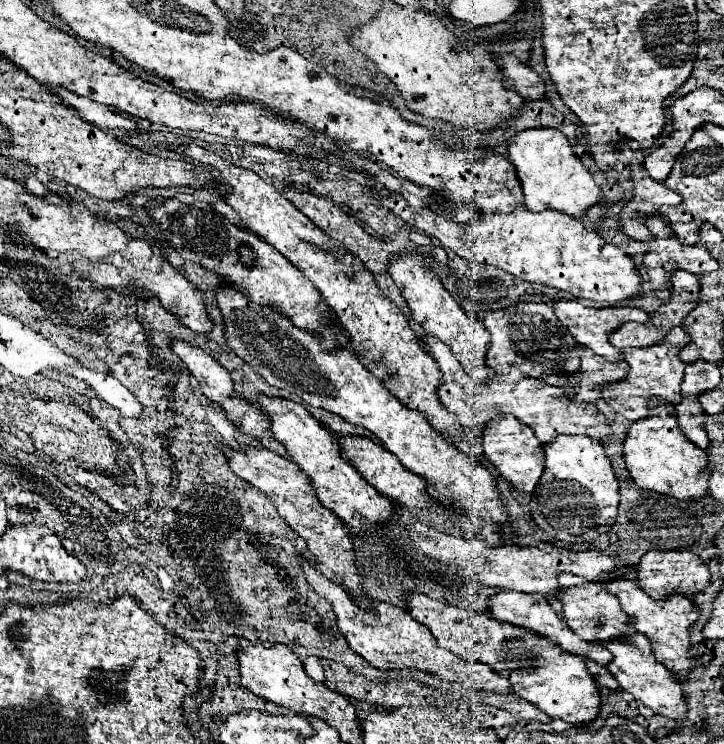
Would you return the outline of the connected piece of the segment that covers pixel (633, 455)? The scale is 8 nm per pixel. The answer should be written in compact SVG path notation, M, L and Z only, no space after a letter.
M676 415L636 421L626 435L624 461L630 477L642 489L674 499L702 499L708 495L708 459L700 447L684 439L684 433L676 427Z

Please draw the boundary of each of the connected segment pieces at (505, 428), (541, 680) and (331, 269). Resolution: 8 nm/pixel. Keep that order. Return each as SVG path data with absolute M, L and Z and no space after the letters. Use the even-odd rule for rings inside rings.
M508 415L506 419L502 417L502 419L488 423L484 429L484 453L486 453L486 459L500 471L500 475L506 481L510 481L518 491L524 491L524 493L534 491L544 471L544 447L528 425Z
M408 593L408 611L410 615L424 623L432 635L436 637L438 645L468 659L468 661L476 661L476 663L486 663L492 667L492 671L496 671L500 677L510 679L510 685L514 689L514 693L522 699L526 699L528 703L536 705L540 711L544 711L548 717L552 719L562 719L566 723L572 725L588 725L588 721L594 721L600 713L600 687L598 683L592 679L592 675L586 669L586 661L584 657L576 657L564 649L560 649L556 643L552 641L544 641L540 635L536 635L536 631L528 631L510 623L502 623L492 619L486 613L468 613L464 609L458 609L454 605L448 605L444 601L434 601L422 593Z
M182 145L178 147L180 155L186 155L190 159L198 159L204 165L214 167L218 173L222 173L228 181L228 185L232 187L230 193L226 193L226 203L246 221L246 225L256 231L256 235L260 235L266 243L272 243L272 247L276 247L292 265L296 265L312 283L314 287L322 293L324 301L332 307L332 311L338 315L340 325L350 333L350 341L352 341L352 349L356 353L356 357L360 359L360 363L374 375L378 377L384 387L396 395L396 399L400 399L400 403L408 409L416 409L420 413L426 415L428 423L446 439L450 441L456 449L464 451L468 457L478 459L478 443L482 441L482 429L484 427L462 427L456 419L456 415L452 415L440 401L438 401L438 387L442 383L442 371L438 367L438 363L422 351L422 347L418 345L418 339L414 335L414 331L410 329L410 319L380 291L380 287L374 283L374 275L364 267L364 263L360 263L360 259L352 257L340 243L336 243L334 239L330 239L322 229L318 229L304 213L300 213L284 195L280 195L272 185L264 183L264 179L248 169L236 167L230 161L218 157L212 151L206 151L198 145Z

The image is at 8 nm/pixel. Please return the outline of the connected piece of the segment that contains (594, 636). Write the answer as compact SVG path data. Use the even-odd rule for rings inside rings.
M561 573L558 580L563 587L558 597L564 605L564 617L578 637L586 641L612 641L616 637L626 637L628 633L632 633L632 619L628 619L628 615L622 611L616 595L608 595L608 591L604 591L600 583L589 583L571 573Z

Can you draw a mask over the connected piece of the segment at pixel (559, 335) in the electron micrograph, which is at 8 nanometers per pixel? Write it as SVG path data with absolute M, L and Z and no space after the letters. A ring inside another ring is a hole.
M518 303L516 307L504 309L504 311L484 311L484 327L490 331L492 335L492 343L486 355L486 365L490 369L494 369L496 373L508 373L512 365L518 365L522 369L522 373L536 377L536 379L544 379L548 385L560 385L560 387L568 387L568 375L576 373L580 369L580 355L574 353L574 349L578 347L576 339L572 339L572 335L568 335L566 327L556 319L554 311L540 311L540 305L546 303Z

